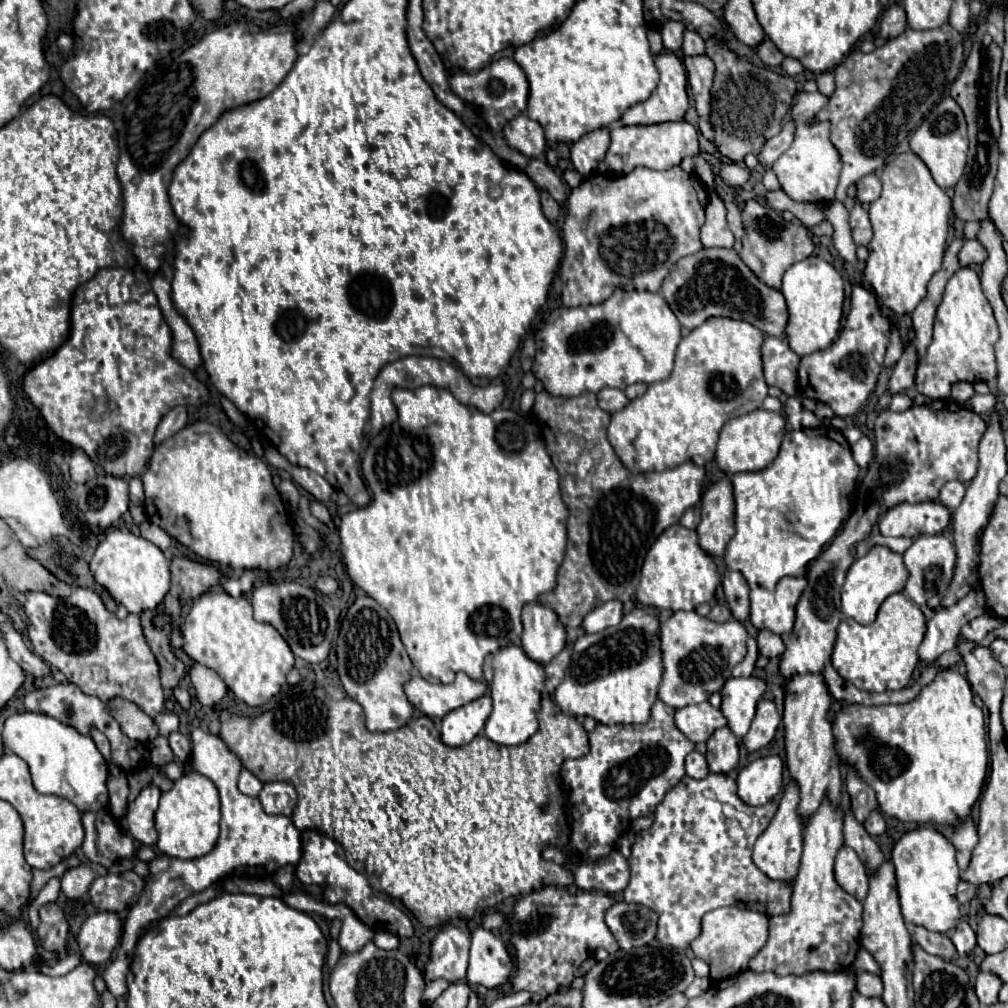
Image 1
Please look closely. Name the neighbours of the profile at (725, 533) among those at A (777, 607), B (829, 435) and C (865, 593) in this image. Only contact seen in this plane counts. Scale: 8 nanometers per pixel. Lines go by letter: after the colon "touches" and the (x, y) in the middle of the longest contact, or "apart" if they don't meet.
A: apart
B: touches (734, 515)
C: apart

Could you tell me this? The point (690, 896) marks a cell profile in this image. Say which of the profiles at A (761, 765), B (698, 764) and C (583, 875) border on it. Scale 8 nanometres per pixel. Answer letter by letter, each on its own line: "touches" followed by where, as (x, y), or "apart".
A: touches (739, 796)
B: touches (696, 778)
C: touches (629, 877)

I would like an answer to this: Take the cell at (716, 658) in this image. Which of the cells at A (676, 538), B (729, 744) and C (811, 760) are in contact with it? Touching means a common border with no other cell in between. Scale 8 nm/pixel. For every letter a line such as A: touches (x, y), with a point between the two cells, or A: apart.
A: touches (681, 609)
B: apart
C: apart

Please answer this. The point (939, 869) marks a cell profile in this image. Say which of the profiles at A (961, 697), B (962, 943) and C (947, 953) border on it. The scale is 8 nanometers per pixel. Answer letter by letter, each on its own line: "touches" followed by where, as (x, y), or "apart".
A: touches (926, 825)
B: touches (955, 925)
C: touches (929, 930)

